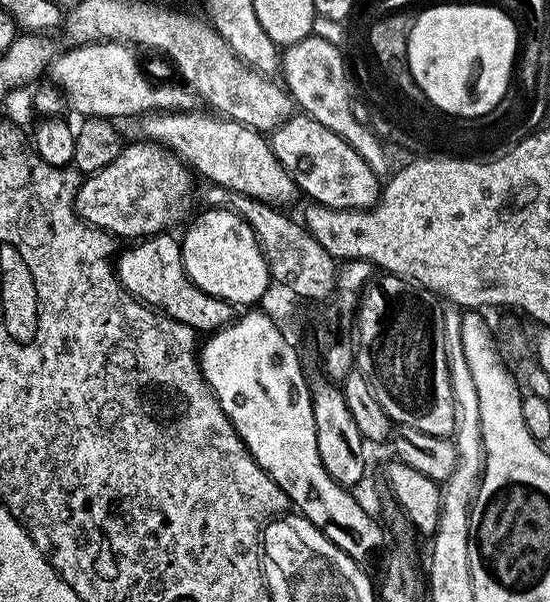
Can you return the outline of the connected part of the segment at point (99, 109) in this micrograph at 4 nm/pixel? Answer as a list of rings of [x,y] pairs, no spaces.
[[[92,43],[66,49],[58,53],[45,76],[62,93],[63,101],[72,100],[74,111],[83,118],[138,118],[144,112],[182,112],[196,107],[197,96],[186,87],[150,84],[146,74],[131,65],[130,51],[126,43]]]

